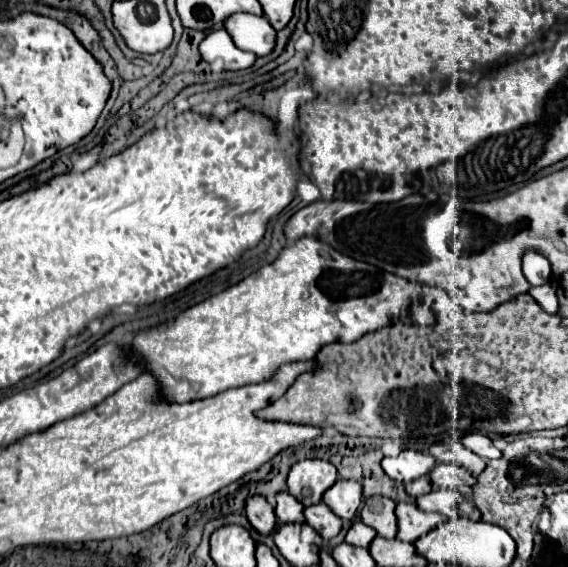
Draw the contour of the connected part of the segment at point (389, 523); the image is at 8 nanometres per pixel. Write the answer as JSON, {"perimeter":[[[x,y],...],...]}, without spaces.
{"perimeter":[[[373,495],[363,501],[361,521],[377,531],[379,537],[393,539],[397,533],[397,517],[395,517],[395,501],[383,495]]]}

